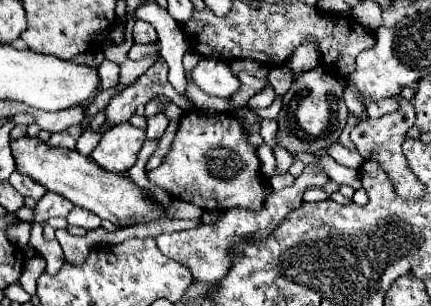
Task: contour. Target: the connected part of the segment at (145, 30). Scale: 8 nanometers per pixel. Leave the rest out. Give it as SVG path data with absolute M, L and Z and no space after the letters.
M135 22L133 42L135 44L151 44L151 42L157 42L155 28L151 28L151 24L147 24L147 22Z

